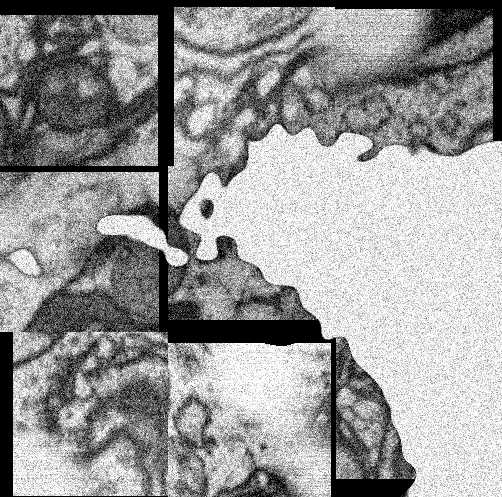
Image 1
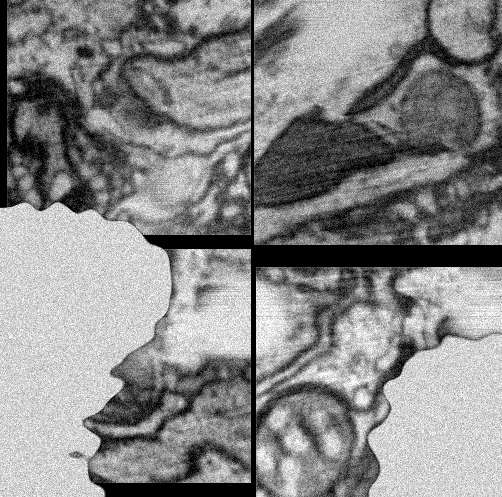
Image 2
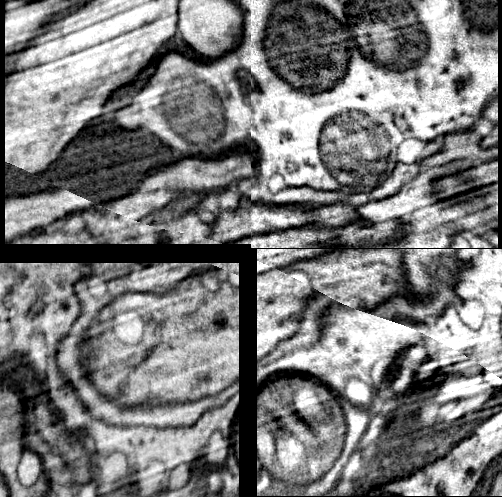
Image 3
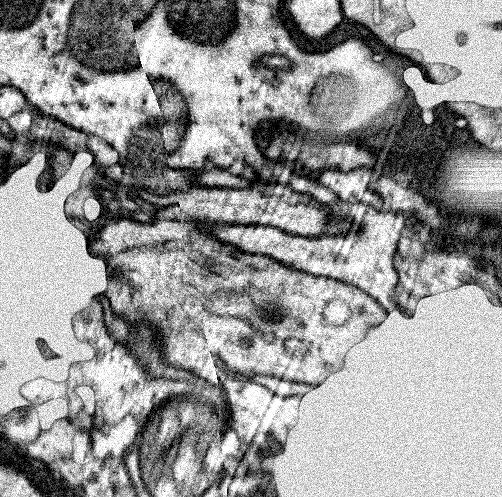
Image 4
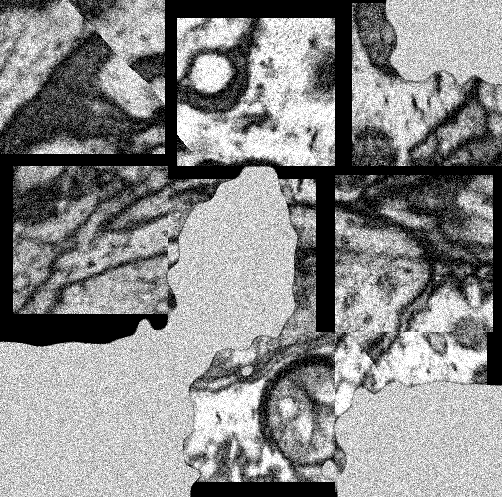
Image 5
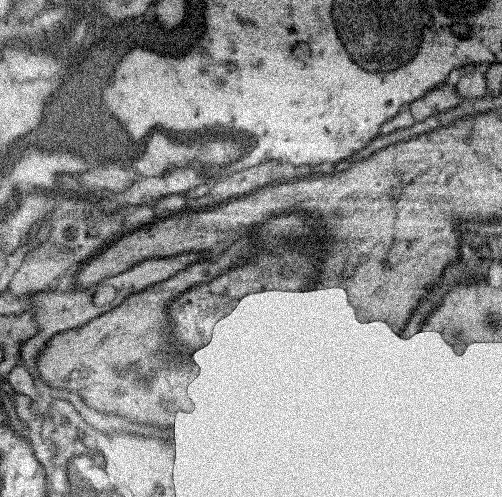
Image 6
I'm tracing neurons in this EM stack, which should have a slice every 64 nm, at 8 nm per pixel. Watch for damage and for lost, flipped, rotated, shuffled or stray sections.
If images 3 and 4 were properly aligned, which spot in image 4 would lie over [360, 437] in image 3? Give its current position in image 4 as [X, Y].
[127, 471]

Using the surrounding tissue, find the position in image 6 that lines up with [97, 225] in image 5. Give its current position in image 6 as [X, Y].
[86, 270]

